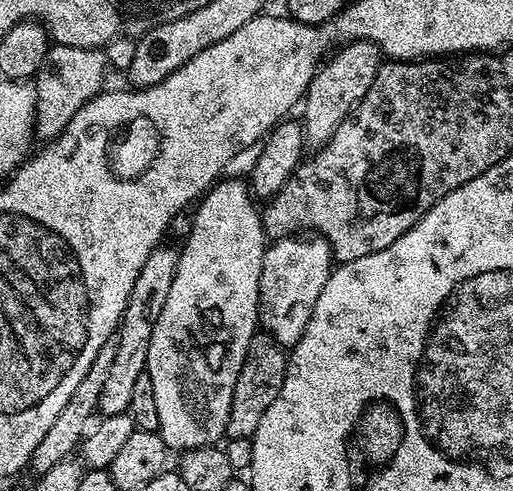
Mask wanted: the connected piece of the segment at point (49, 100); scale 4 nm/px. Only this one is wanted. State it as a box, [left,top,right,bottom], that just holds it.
[34,44,106,138]

